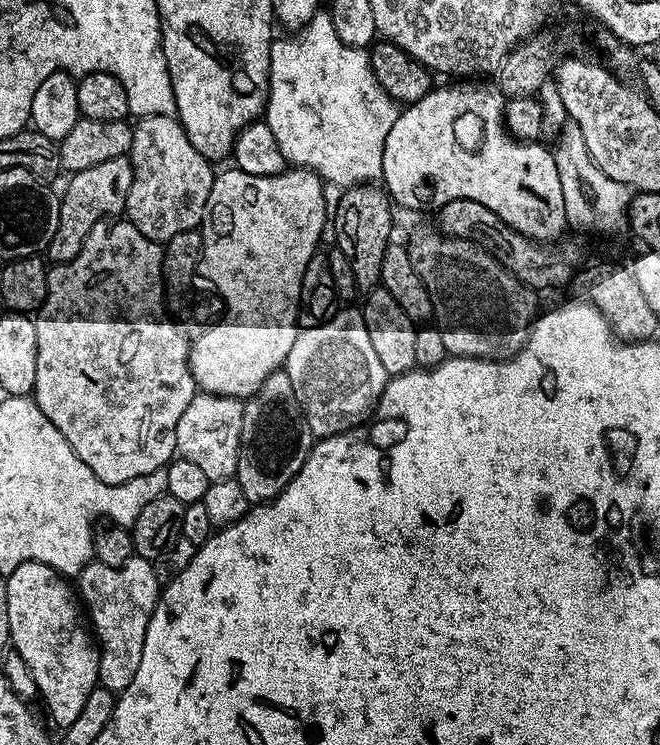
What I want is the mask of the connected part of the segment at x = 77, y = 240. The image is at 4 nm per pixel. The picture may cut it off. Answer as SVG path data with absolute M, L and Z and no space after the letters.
M128 156L110 158L99 166L90 166L90 170L71 173L67 177L68 189L60 196L60 213L58 214L58 230L54 230L54 238L50 238L46 256L53 265L70 262L80 253L90 230L102 222L104 212L96 212L92 222L86 224L84 232L84 208L110 208L109 218L116 218L125 211L128 202L128 191L132 181L132 161Z

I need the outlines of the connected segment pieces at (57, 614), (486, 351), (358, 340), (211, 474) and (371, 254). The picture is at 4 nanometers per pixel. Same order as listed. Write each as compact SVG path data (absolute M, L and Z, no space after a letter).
M26 562L7 573L6 579L11 647L24 659L30 674L34 674L34 682L38 682L40 691L39 699L44 700L53 722L66 726L74 722L82 706L86 706L90 690L98 687L100 649L97 641L86 627L73 585L71 588L68 585L71 583L59 572L45 564Z
M416 236L412 244L407 245L410 262L418 270L426 290L430 290L434 324L442 334L448 355L452 358L469 356L475 360L509 360L528 340L533 319L538 312L537 293L518 282L514 274L507 272L487 247L467 238L449 236Z
M356 306L345 307L348 308L345 312L337 311L313 328L300 328L294 338L294 346L290 346L286 371L294 386L294 394L298 398L308 429L316 438L353 431L357 427L355 424L364 415L365 419L375 409L376 401L379 400L390 379L386 366L382 366L370 342L363 311L359 307L352 307Z
M200 392L192 399L190 406L186 406L182 418L178 418L176 427L178 456L194 462L210 481L233 479L238 466L243 413L243 399Z
M357 186L343 189L336 216L338 250L346 262L350 262L350 270L354 270L357 289L371 290L380 283L382 258L393 239L392 211L394 205L383 187Z

